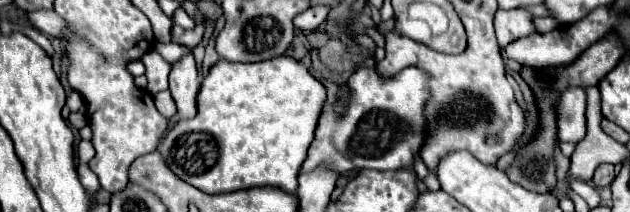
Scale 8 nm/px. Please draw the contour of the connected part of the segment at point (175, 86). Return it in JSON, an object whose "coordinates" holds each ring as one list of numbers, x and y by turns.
{"coordinates":[[192,55,182,57,172,65,170,73,170,93,176,101,176,115,170,117,168,129,176,125,176,121,190,119,196,115,196,95,200,91,200,79,196,71,196,63]]}

